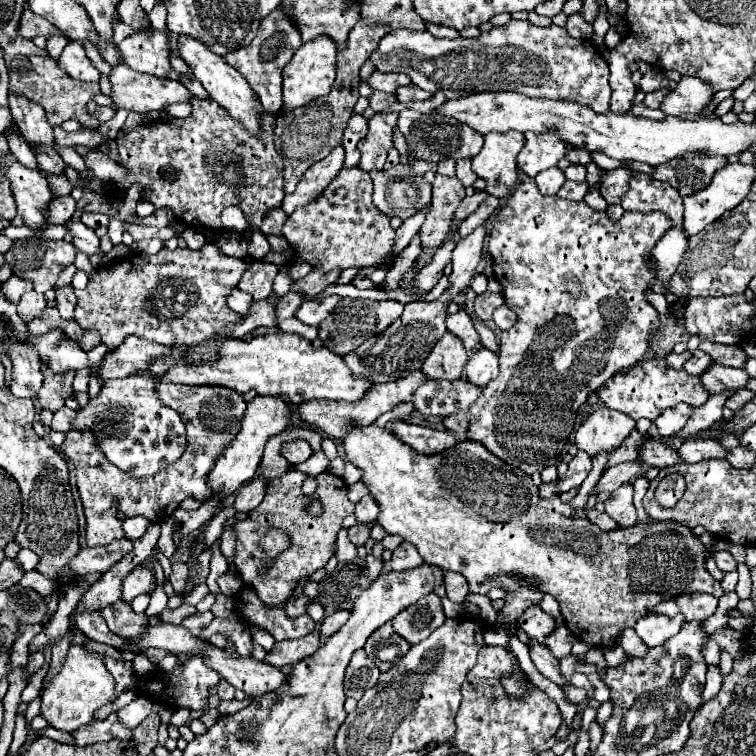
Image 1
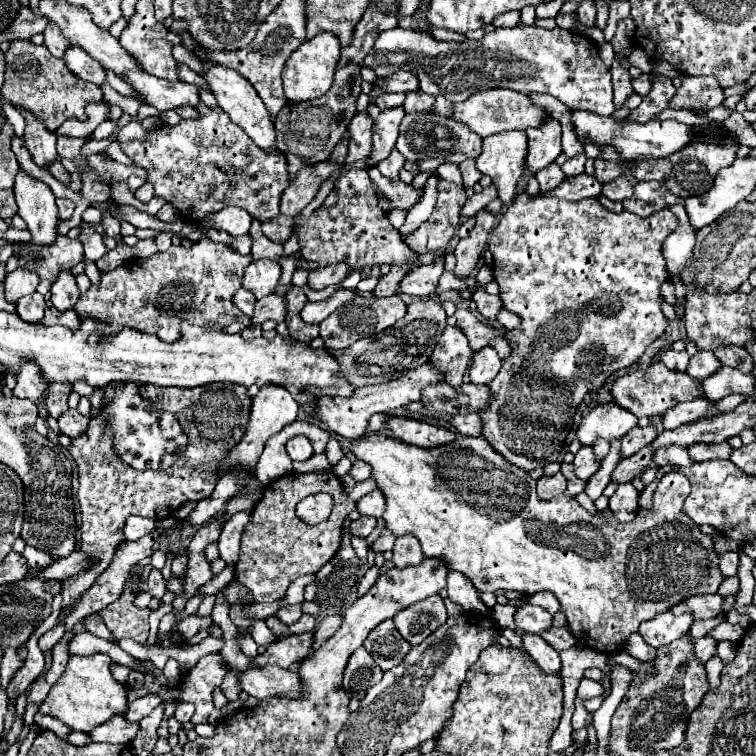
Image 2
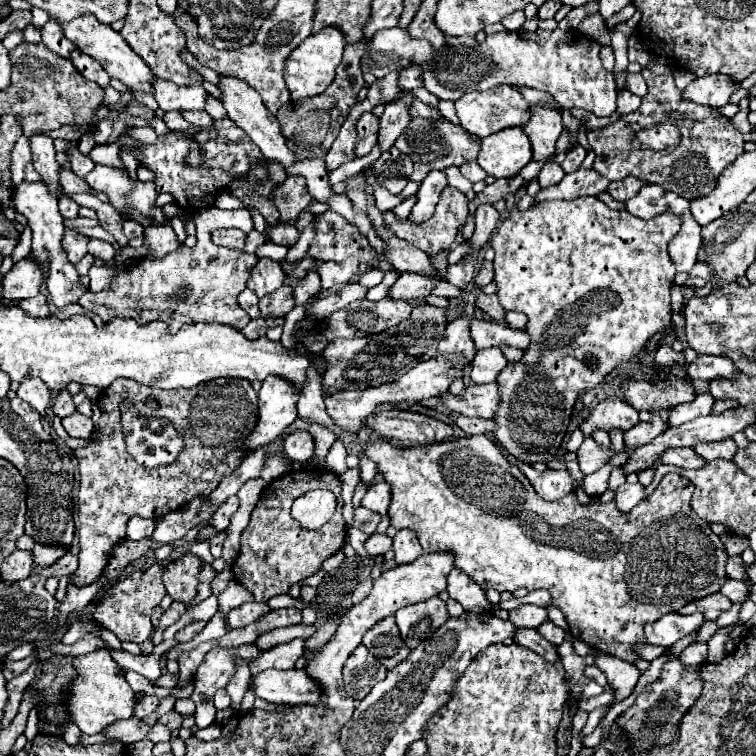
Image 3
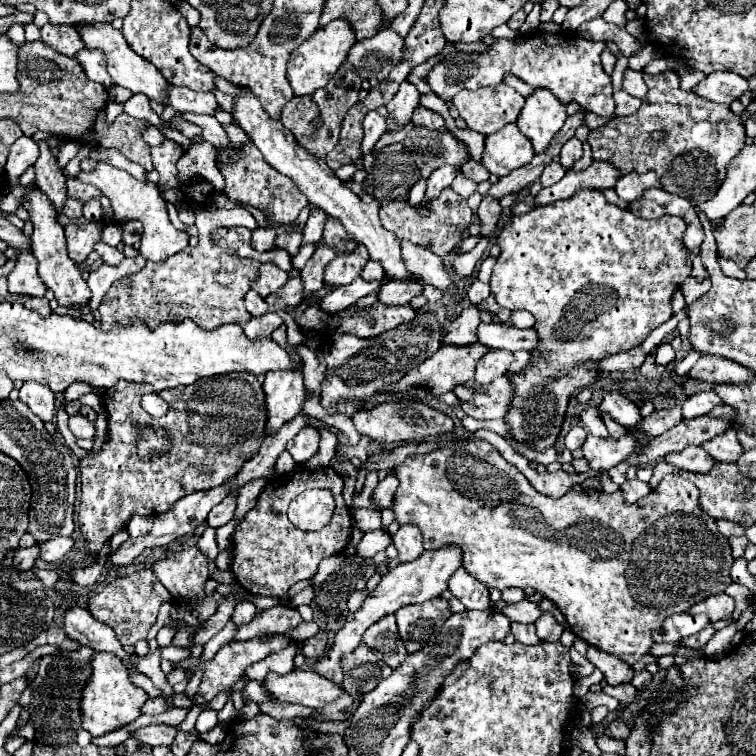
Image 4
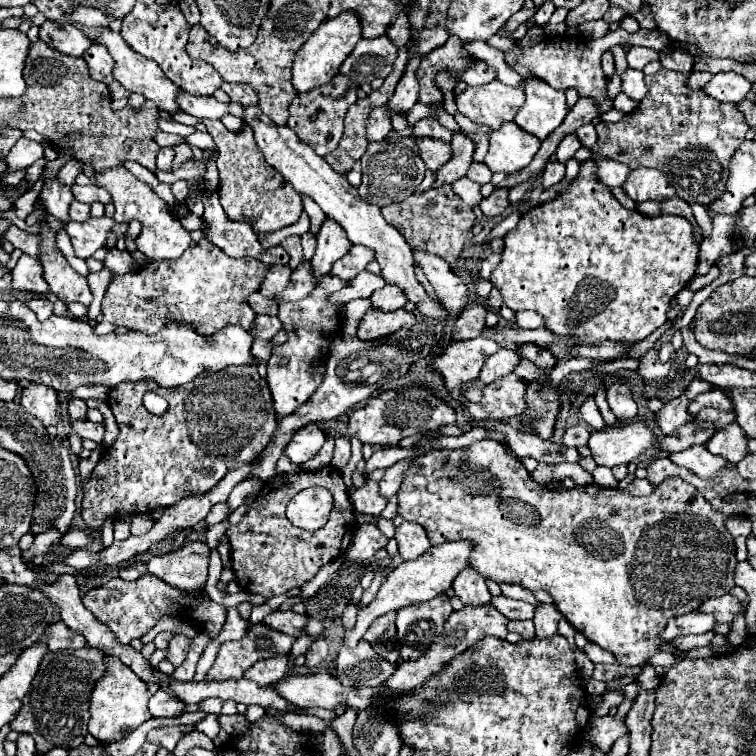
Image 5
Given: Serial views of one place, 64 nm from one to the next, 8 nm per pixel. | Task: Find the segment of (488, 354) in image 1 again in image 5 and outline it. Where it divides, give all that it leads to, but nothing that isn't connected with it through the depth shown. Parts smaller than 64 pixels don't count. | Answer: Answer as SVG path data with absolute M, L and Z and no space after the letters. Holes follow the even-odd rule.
M500 348L496 354L488 356L488 360L484 362L484 368L482 368L478 380L482 380L484 384L490 384L496 378L502 378L502 376L514 372L514 368L518 364L520 364L520 356L514 350Z

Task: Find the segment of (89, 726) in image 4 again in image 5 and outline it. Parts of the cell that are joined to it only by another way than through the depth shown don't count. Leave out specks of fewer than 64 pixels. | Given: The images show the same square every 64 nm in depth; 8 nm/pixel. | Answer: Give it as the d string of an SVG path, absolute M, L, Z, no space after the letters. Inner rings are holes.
M108 656L106 662L108 662L108 674L104 676L104 680L96 682L96 688L92 692L88 732L100 742L120 742L126 738L128 730L138 728L140 722L148 720L150 690L142 678L138 678L128 666L120 664L116 658Z

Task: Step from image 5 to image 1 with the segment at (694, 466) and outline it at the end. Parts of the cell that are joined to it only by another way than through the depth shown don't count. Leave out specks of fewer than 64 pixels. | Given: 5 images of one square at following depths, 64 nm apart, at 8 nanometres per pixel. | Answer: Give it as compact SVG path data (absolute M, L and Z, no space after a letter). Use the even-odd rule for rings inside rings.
M648 440L648 444L644 444L644 448L640 448L638 454L648 466L656 466L656 468L676 466L682 462L676 448L670 448L658 440Z

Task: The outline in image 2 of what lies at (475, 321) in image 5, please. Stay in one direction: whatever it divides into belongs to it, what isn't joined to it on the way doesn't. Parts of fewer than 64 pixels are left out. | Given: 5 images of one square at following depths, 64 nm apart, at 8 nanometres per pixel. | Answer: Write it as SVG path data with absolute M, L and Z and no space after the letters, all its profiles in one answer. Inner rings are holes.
M446 326L446 332L440 336L440 340L438 340L436 348L434 348L434 354L430 358L430 362L444 372L446 382L450 386L462 386L462 376L464 376L464 372L468 370L468 366L472 362L472 350L470 350L468 338L464 336L462 328L458 328L458 326Z

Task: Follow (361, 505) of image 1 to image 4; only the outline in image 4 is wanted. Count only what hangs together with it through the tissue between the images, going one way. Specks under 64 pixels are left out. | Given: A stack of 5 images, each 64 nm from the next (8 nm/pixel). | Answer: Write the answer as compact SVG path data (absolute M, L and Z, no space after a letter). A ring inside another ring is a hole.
M390 472L384 480L380 480L380 484L376 486L372 498L378 502L380 508L388 508L392 504L392 500L394 500L396 488L398 488L398 478Z

